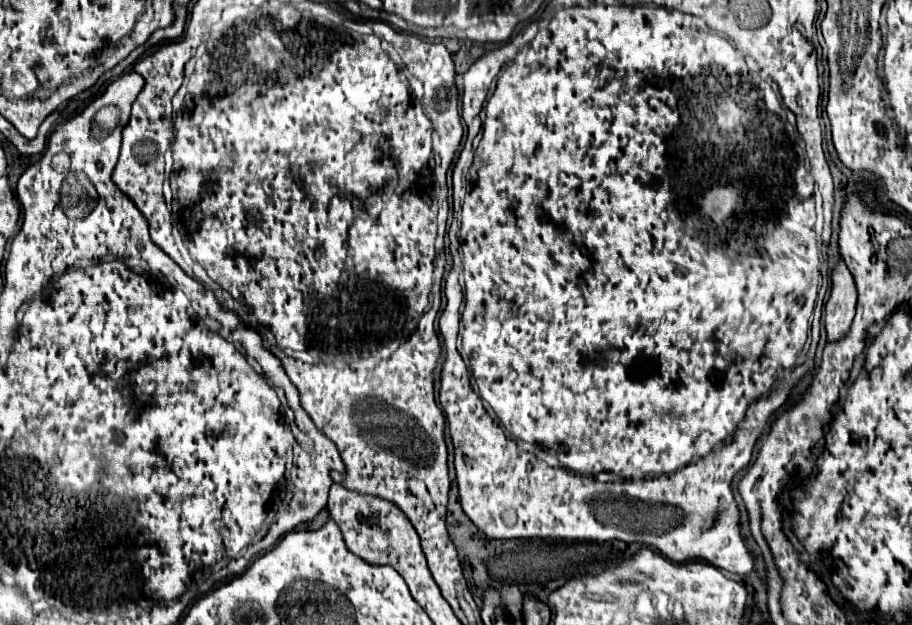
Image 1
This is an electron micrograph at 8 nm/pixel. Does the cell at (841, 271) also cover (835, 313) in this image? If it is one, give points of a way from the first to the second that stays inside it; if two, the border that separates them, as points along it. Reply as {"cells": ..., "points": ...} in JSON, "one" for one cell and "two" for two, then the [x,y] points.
{"cells":"one","points":[[841,295]]}

